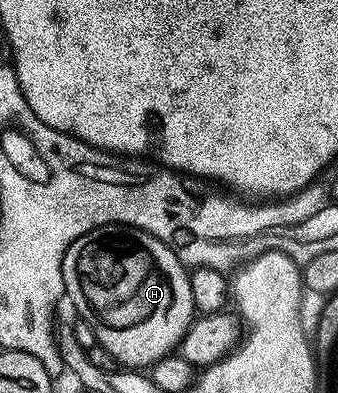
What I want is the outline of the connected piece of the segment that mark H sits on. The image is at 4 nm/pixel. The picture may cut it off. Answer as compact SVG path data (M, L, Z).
M112 225L109 227L94 227L89 233L85 233L81 237L77 237L77 241L73 241L73 245L69 245L69 249L63 255L63 290L65 292L66 302L71 302L75 306L75 311L82 322L89 325L89 329L93 329L95 334L95 342L103 346L115 358L116 364L122 365L127 369L147 369L152 363L166 359L178 348L180 340L183 339L185 333L190 329L193 320L196 318L197 312L193 305L193 289L189 289L189 271L183 263L180 256L169 245L162 243L157 237L153 237L149 233L145 233L136 227L120 227Z

